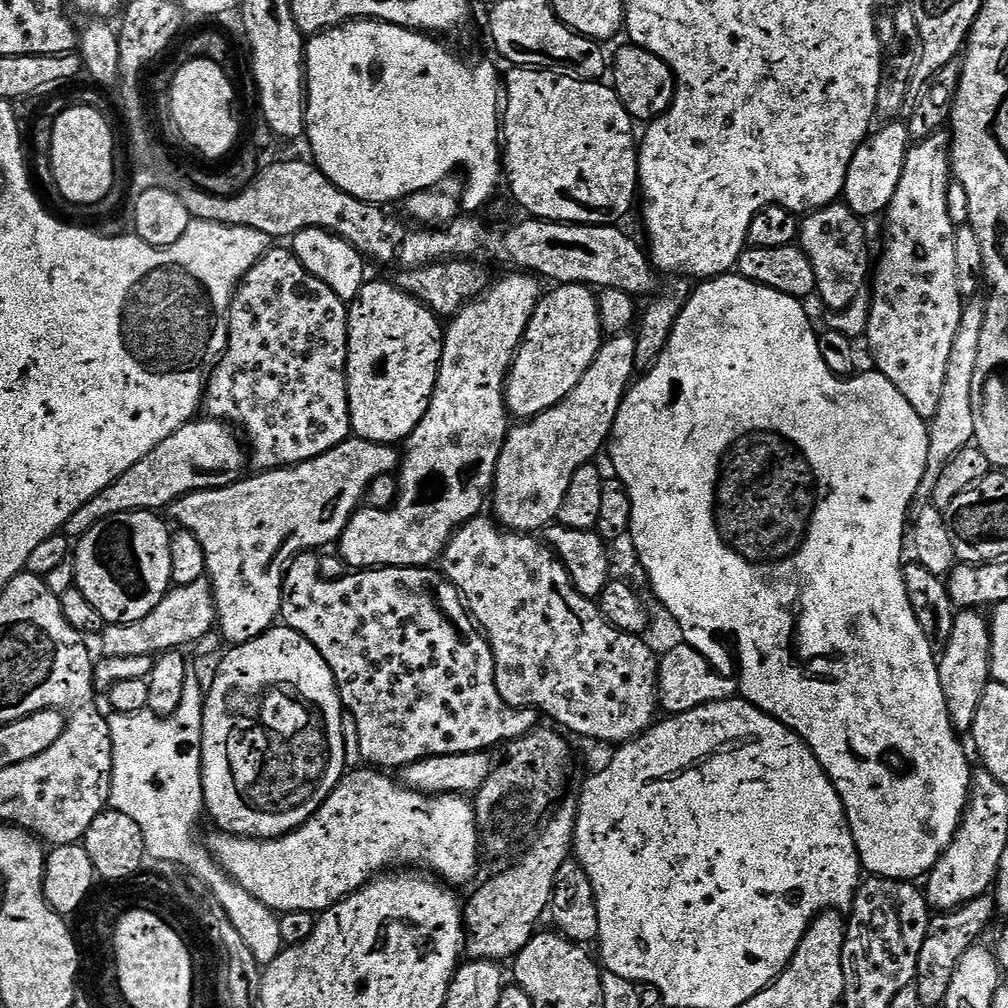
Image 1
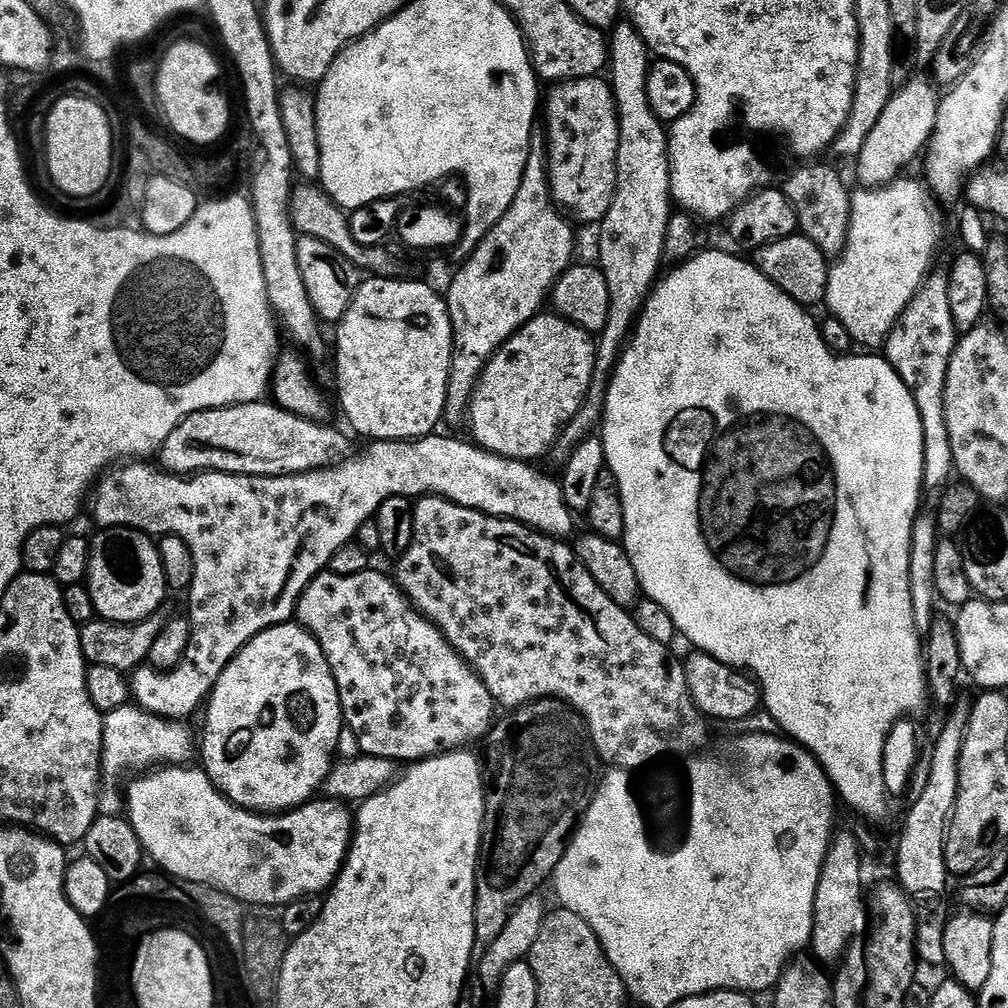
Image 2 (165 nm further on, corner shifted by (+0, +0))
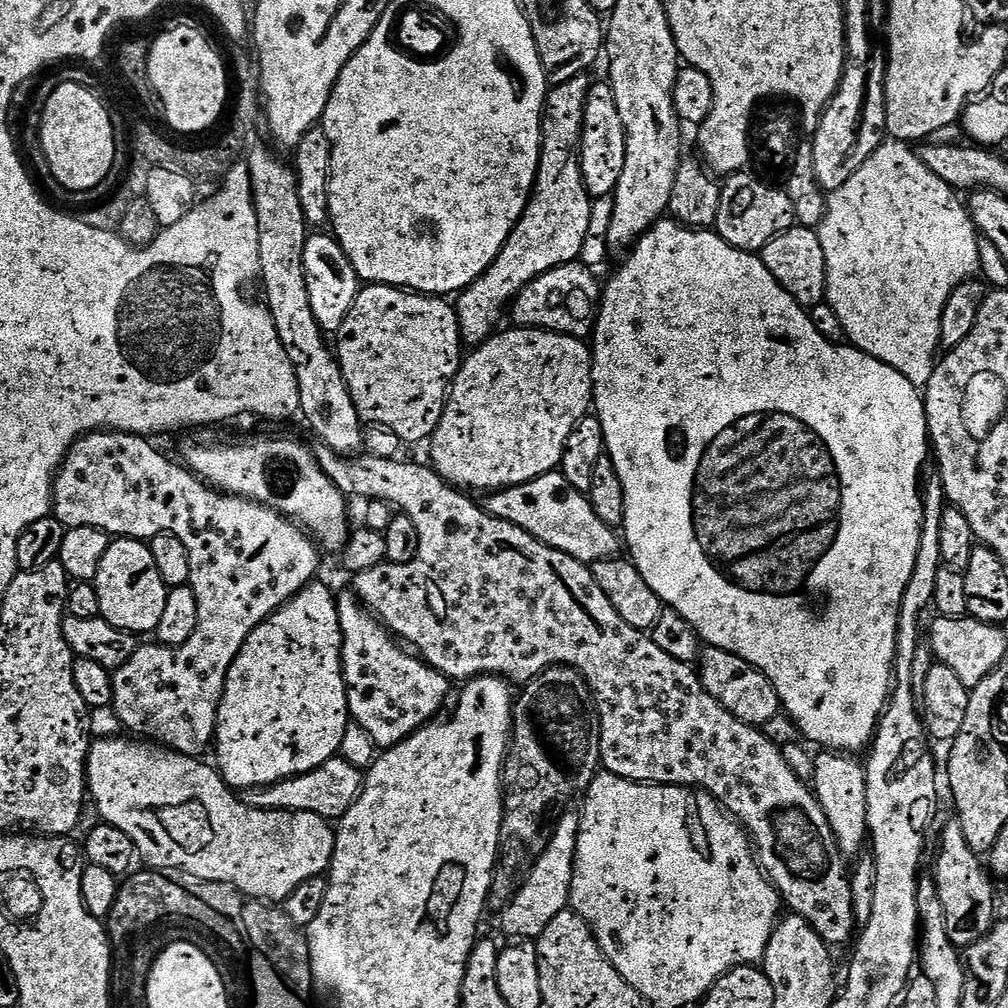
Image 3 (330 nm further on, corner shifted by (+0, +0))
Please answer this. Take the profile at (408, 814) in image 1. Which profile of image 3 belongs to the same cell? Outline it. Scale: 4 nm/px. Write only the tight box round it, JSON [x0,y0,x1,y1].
[86,738,336,902]

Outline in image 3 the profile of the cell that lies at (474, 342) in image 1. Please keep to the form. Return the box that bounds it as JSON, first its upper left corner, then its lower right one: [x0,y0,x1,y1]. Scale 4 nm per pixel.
[454,75,593,346]

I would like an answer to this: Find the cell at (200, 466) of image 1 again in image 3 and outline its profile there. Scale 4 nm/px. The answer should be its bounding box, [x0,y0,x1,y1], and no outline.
[315,446,858,946]

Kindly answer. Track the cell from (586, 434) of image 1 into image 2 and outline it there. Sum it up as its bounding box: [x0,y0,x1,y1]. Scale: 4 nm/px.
[554,22,674,458]

